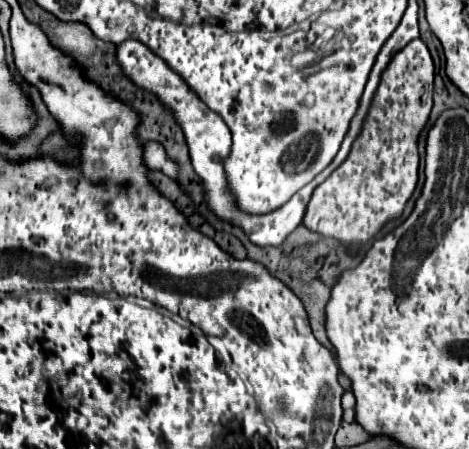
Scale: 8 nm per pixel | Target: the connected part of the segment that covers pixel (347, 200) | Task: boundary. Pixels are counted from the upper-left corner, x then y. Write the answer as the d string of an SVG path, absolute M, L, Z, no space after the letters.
M422 39L410 41L404 49L400 49L392 57L388 67L384 69L380 85L372 97L372 107L364 119L362 131L356 137L356 143L352 145L348 159L328 177L328 181L318 185L312 193L304 217L304 225L310 231L320 233L322 237L338 239L342 243L348 243L352 249L356 249L366 241L370 241L386 221L398 217L406 201L412 197L418 183L418 135L426 125L432 109L432 83L434 83L434 63L426 43L424 45L422 43L424 43Z

